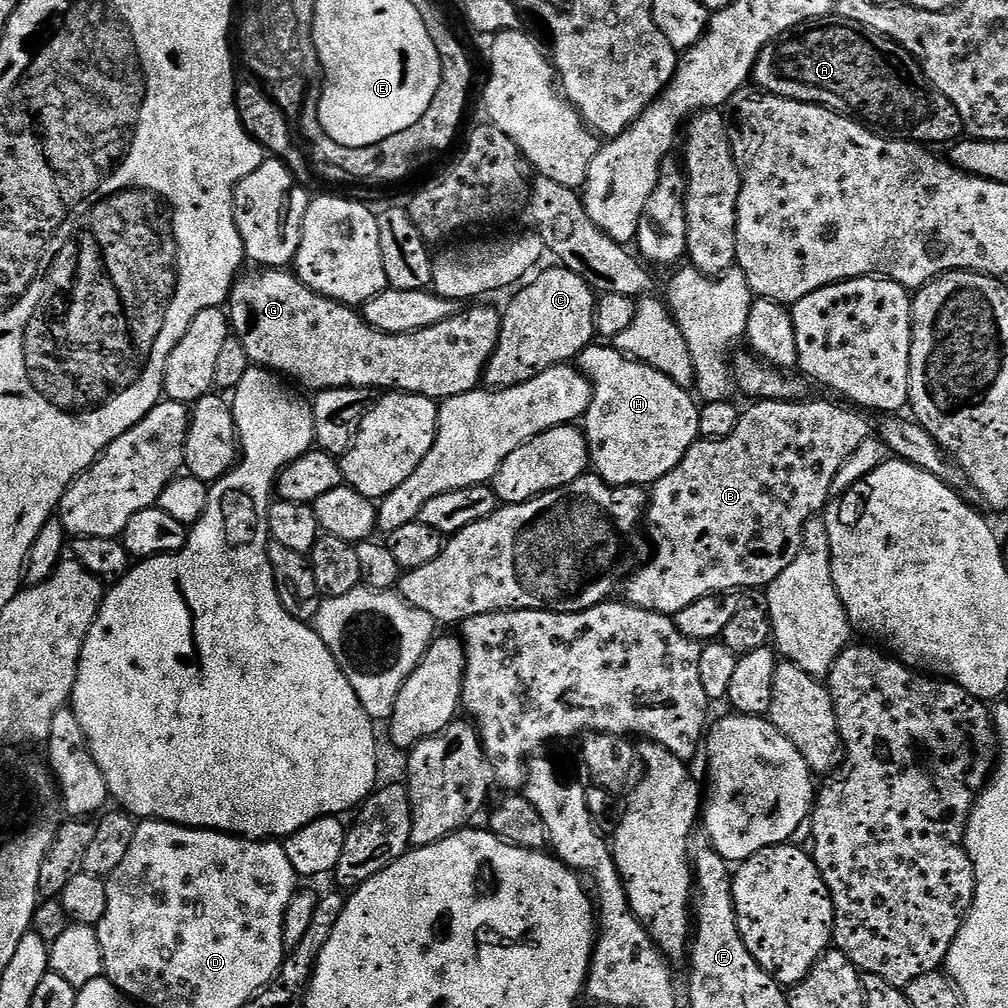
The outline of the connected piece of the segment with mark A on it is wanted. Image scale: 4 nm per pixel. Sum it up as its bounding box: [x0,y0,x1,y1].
[752,15,965,146]

